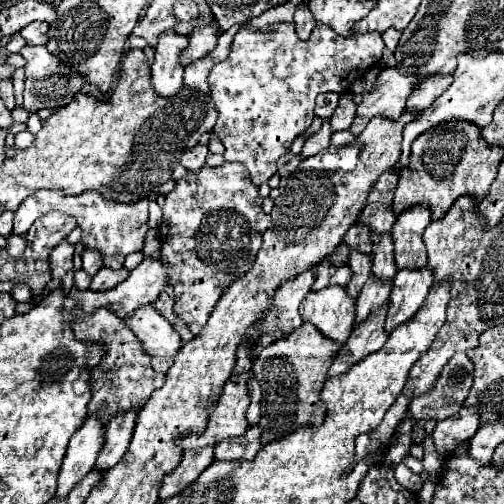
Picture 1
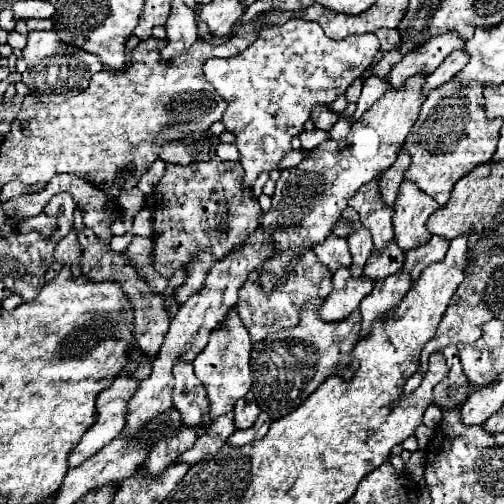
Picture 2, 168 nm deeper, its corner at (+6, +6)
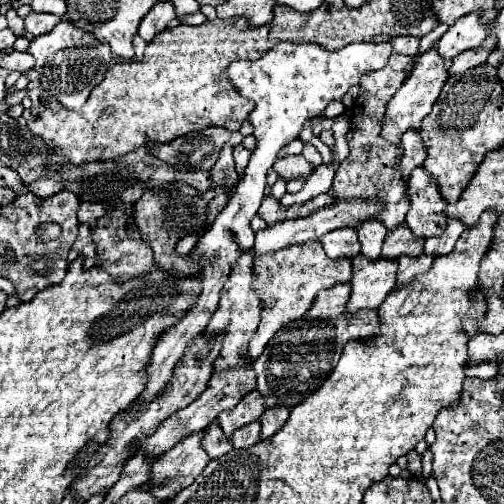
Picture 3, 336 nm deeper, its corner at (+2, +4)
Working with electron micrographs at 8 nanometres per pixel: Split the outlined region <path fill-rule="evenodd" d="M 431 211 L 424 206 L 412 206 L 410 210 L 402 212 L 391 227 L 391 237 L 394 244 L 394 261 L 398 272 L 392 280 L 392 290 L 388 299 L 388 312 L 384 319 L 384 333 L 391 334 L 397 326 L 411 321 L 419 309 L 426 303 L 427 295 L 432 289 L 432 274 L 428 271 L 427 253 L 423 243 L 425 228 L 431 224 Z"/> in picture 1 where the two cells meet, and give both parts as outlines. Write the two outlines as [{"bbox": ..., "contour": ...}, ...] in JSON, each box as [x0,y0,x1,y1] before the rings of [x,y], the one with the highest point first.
[{"bbox":[390,206,431,270],"contour":[[[412,206],[397,217],[390,233],[398,270],[421,270],[426,267],[427,253],[422,237],[431,221],[431,211],[424,206]]]},{"bbox":[384,267,432,334],"contour":[[[427,267],[421,270],[398,270],[392,280],[384,333],[391,334],[397,326],[411,321],[426,303],[432,289],[432,274]]]}]

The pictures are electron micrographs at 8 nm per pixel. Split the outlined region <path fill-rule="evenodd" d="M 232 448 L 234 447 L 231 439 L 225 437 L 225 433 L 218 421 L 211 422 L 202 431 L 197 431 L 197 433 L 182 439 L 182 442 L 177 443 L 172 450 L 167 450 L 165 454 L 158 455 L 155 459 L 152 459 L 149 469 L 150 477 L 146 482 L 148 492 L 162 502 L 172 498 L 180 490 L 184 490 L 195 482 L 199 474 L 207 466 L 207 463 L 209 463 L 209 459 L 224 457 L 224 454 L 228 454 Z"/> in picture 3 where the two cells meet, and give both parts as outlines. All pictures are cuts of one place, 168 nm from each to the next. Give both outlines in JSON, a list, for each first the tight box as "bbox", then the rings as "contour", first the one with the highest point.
[{"bbox":[201,421,232,459],"contour":[[[213,421],[202,430],[201,446],[210,459],[224,457],[232,450],[231,439],[225,437],[221,425],[218,421]]]},{"bbox":[146,431,210,501],"contour":[[[197,431],[195,434],[187,436],[182,439],[182,442],[177,443],[172,450],[165,451],[165,454],[158,455],[152,459],[152,464],[149,469],[149,478],[146,482],[148,492],[158,498],[159,501],[172,498],[178,494],[180,490],[184,490],[187,486],[191,486],[198,478],[199,474],[203,472],[207,463],[209,463],[210,456],[205,453],[201,446],[202,431]]]}]

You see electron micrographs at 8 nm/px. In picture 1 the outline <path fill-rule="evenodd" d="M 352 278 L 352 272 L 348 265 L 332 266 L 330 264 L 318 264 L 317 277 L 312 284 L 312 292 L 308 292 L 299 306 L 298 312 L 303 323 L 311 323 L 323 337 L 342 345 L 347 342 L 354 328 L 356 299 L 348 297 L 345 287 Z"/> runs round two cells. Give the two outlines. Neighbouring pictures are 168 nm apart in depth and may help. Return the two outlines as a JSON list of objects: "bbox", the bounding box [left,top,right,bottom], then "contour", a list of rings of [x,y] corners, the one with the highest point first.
[{"bbox":[312,264,352,291],"contour":[[[318,264],[317,277],[312,284],[312,291],[319,291],[329,285],[346,287],[352,278],[352,272],[348,265],[332,266],[330,264]]]},{"bbox":[298,285,356,345],"contour":[[[329,285],[319,291],[308,292],[299,306],[298,312],[303,323],[311,323],[323,337],[342,345],[347,342],[354,328],[356,299],[348,297],[345,287]]]}]

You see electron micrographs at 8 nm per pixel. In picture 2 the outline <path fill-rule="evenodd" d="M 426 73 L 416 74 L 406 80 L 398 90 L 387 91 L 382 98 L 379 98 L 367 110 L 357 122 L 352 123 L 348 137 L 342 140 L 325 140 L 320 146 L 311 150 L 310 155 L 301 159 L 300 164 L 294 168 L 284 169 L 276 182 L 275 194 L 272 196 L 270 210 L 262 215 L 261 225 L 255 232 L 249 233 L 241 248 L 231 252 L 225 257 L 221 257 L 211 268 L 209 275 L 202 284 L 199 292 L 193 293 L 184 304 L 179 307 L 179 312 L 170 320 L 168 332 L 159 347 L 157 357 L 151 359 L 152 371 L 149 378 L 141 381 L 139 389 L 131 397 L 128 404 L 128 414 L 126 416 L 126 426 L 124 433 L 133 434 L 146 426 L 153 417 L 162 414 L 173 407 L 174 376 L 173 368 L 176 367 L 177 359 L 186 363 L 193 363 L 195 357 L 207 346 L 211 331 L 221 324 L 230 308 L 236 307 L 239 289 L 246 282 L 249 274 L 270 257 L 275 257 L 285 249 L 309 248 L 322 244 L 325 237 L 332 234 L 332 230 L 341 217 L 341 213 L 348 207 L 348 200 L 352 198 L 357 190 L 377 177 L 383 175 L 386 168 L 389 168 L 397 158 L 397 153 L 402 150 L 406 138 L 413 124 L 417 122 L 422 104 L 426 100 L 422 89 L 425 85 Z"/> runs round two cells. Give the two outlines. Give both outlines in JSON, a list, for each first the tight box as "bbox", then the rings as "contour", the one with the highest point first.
[{"bbox":[261,73,426,257],"contour":[[[426,73],[416,74],[406,80],[398,90],[387,91],[367,110],[357,122],[352,123],[348,137],[342,140],[325,140],[320,146],[311,150],[310,155],[301,159],[300,164],[294,168],[284,169],[276,182],[275,194],[272,196],[270,210],[262,215],[261,224],[273,239],[272,257],[281,254],[285,249],[309,248],[322,244],[325,237],[332,234],[332,230],[341,217],[341,213],[348,207],[348,200],[357,190],[377,177],[383,175],[397,158],[402,150],[406,138],[413,124],[417,122],[422,104],[426,100],[422,89],[425,85]]]},{"bbox":[124,224,274,434],"contour":[[[261,224],[255,232],[249,233],[241,248],[221,257],[211,268],[209,275],[202,284],[199,292],[193,293],[184,304],[179,307],[179,312],[170,320],[168,332],[159,347],[157,357],[151,359],[152,371],[149,378],[141,381],[139,389],[131,397],[128,404],[126,426],[124,433],[133,434],[146,426],[153,417],[162,414],[173,407],[174,376],[173,368],[177,359],[186,363],[193,363],[195,357],[207,346],[211,331],[221,324],[230,308],[236,307],[239,289],[246,282],[249,274],[265,260],[270,259],[274,248],[273,239]]]}]

